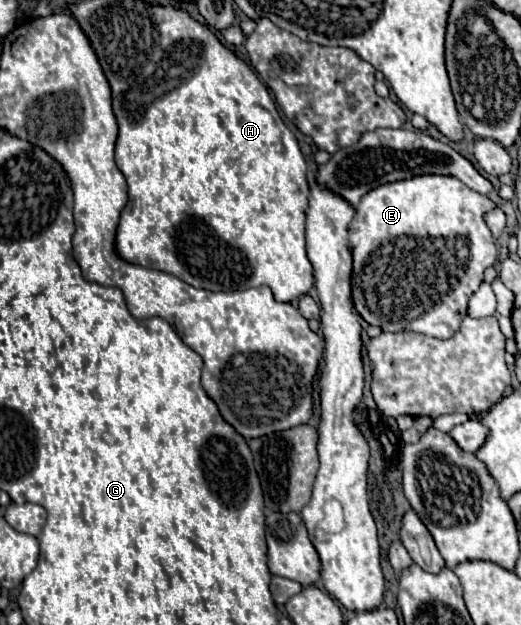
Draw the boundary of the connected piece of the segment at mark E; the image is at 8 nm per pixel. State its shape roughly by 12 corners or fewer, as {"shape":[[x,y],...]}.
{"shape":[[446,175],[368,191],[352,297],[454,335],[498,259],[492,199]]}

